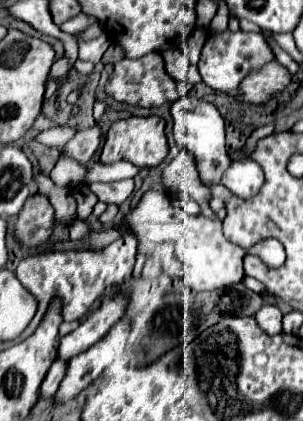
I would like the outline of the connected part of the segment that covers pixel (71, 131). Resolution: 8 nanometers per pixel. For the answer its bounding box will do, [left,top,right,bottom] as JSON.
[38,125,76,152]

